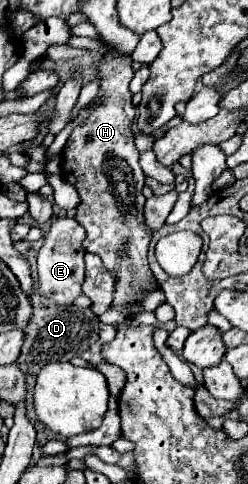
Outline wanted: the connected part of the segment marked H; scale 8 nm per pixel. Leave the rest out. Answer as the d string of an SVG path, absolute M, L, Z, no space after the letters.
M117 52L117 58L103 58L101 64L101 104L95 112L77 126L63 152L61 152L61 174L79 192L79 208L75 220L85 228L87 236L83 248L97 254L105 268L115 276L115 296L109 308L119 308L125 320L141 312L141 302L149 294L149 286L155 282L155 274L147 264L147 246L151 242L149 228L145 228L143 208L145 196L141 192L145 174L139 164L139 152L133 144L133 118L135 106L131 102L129 82L133 78L131 58Z

